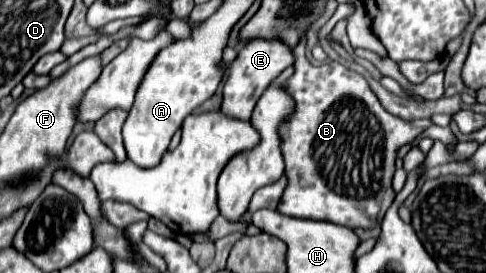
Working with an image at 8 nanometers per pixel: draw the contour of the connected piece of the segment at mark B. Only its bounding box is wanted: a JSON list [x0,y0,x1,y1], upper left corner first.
[278,39,430,229]

